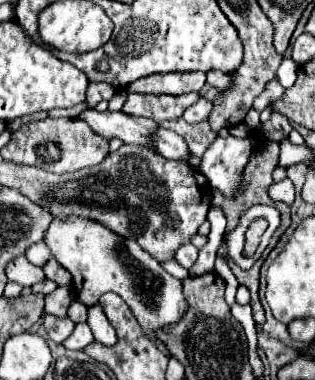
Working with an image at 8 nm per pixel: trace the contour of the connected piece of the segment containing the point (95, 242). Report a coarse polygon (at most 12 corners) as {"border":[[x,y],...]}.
{"border":[[56,217],[44,243],[88,307],[114,291],[142,331],[188,311],[182,281],[134,239]]}

